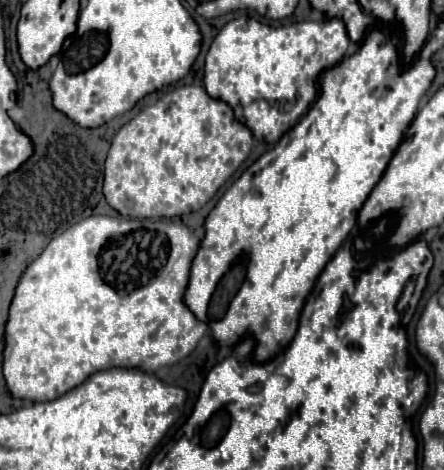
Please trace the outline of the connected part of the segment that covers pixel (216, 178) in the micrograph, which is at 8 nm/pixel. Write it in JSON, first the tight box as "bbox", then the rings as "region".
{"bbox":[104,85,250,217],"region":[[[200,85],[176,87],[116,133],[104,167],[104,197],[124,217],[188,215],[198,211],[232,177],[250,149],[250,129],[234,119],[224,101],[212,99]]]}

